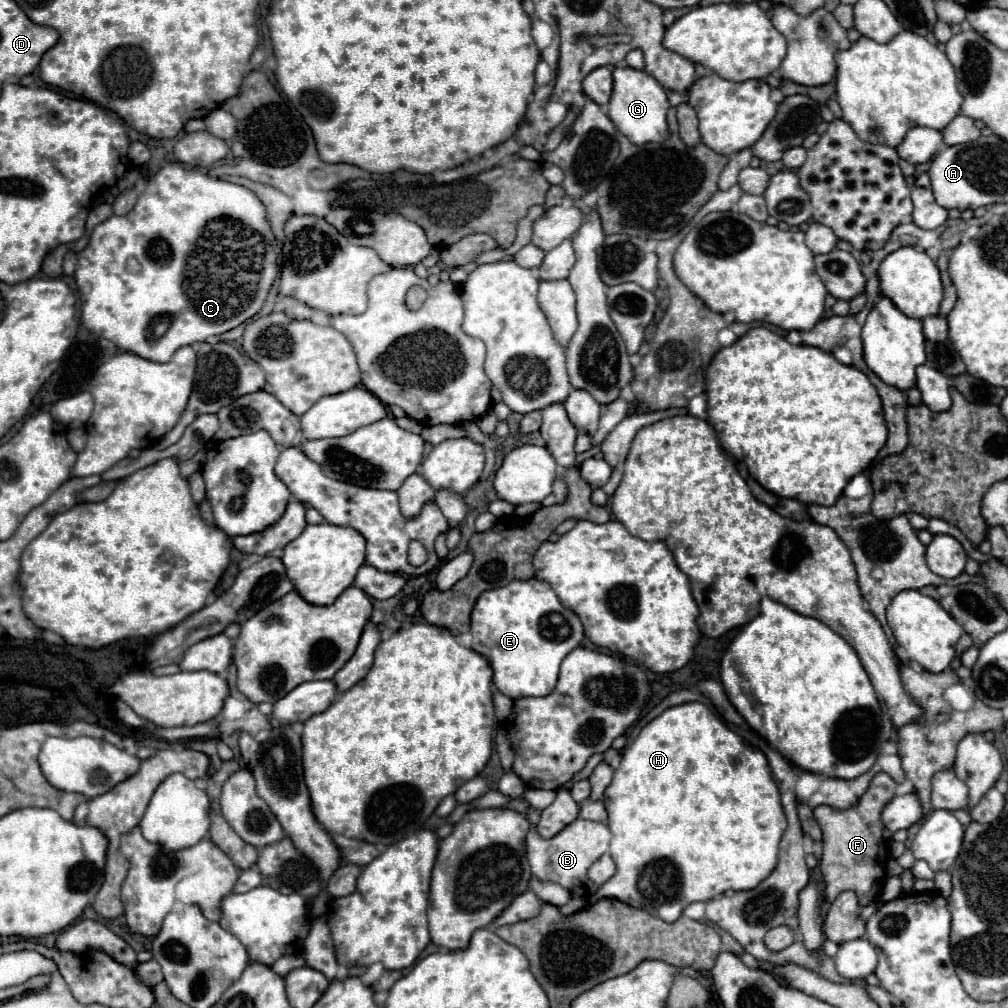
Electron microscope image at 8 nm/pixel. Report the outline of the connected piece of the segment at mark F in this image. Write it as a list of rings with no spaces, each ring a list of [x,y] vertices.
[[[878,773],[868,791],[860,797],[858,805],[852,809],[832,809],[828,805],[820,805],[814,809],[814,817],[822,829],[822,843],[824,843],[824,855],[820,861],[820,869],[822,869],[822,877],[824,877],[824,899],[828,903],[832,903],[838,893],[850,889],[858,895],[858,903],[860,905],[868,905],[872,901],[876,901],[880,887],[882,887],[882,875],[884,869],[878,863],[880,859],[880,851],[882,851],[882,839],[884,839],[884,825],[882,825],[882,809],[892,801],[894,797],[894,789],[896,783],[886,775],[886,773]]]

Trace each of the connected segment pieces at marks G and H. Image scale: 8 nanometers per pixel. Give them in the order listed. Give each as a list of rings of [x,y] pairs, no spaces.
[[[616,67],[612,77],[614,77],[614,91],[608,103],[608,117],[612,119],[616,129],[636,145],[648,141],[664,141],[664,137],[668,137],[666,113],[670,109],[666,89],[646,71],[632,67]]]
[[[684,703],[684,705],[676,705],[676,707],[666,709],[662,715],[652,719],[640,731],[640,735],[634,739],[634,743],[630,747],[624,747],[620,767],[616,769],[612,783],[606,789],[604,805],[606,805],[606,811],[608,811],[608,829],[612,833],[610,857],[616,863],[616,875],[612,879],[608,879],[598,889],[598,897],[620,899],[620,901],[624,901],[624,903],[628,903],[632,907],[646,909],[648,913],[652,913],[652,915],[656,915],[656,917],[660,917],[664,921],[676,921],[680,917],[680,913],[684,911],[684,907],[694,903],[694,901],[714,899],[714,897],[722,895],[728,889],[744,891],[744,889],[754,889],[756,885],[760,885],[760,881],[764,881],[776,867],[778,843],[780,843],[780,837],[782,837],[782,833],[786,829],[786,817],[784,817],[784,811],[782,811],[778,787],[776,787],[776,783],[772,779],[772,771],[770,771],[768,761],[766,761],[766,755],[762,751],[758,751],[758,749],[748,747],[742,741],[742,737],[738,737],[734,731],[730,731],[714,715],[714,711],[708,709],[702,703]]]

